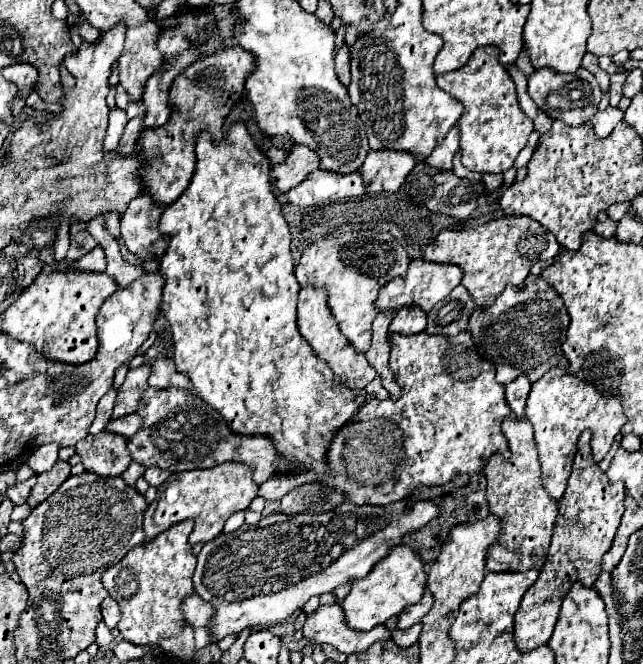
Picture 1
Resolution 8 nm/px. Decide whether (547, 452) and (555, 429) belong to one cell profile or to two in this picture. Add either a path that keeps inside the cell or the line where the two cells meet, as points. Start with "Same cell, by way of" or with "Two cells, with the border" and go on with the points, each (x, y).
Same cell, by way of (554, 441)

